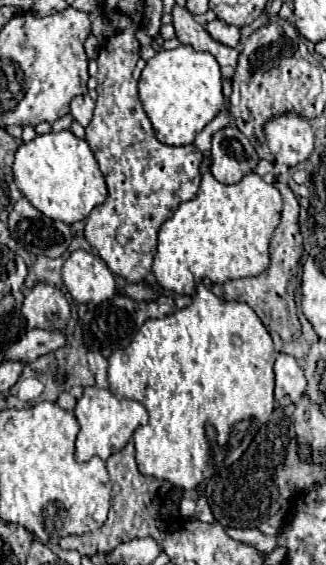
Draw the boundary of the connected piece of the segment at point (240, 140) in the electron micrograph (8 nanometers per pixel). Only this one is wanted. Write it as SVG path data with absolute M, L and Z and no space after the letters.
M223 127L213 133L211 167L209 171L221 183L237 183L243 175L251 173L259 157L249 139L235 127Z

